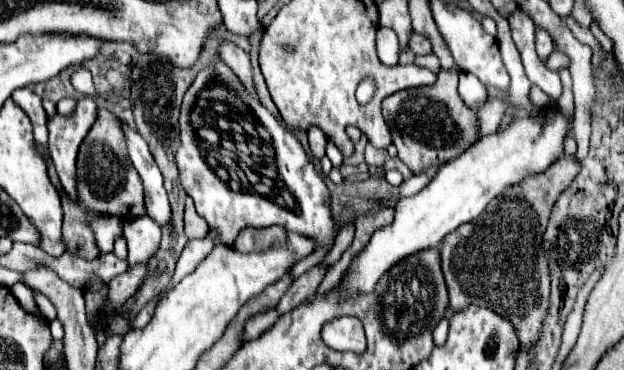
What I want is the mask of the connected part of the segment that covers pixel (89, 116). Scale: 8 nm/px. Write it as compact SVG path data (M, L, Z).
M79 98L71 116L55 114L47 118L49 128L49 154L53 158L57 176L67 194L75 200L75 158L79 144L87 136L97 116L97 104L93 98Z

